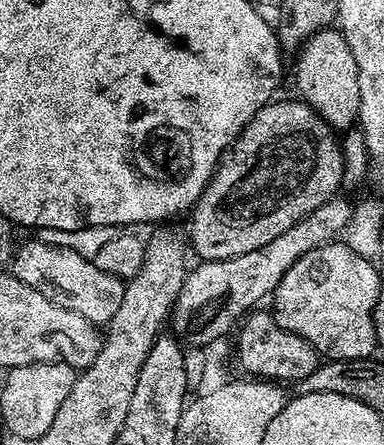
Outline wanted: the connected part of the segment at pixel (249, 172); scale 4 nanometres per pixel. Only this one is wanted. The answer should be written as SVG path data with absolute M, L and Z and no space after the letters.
M275 98L268 102L258 110L252 117L252 121L248 121L246 128L238 135L238 140L232 144L229 151L226 152L223 160L218 165L217 171L214 172L208 184L202 191L201 197L192 208L190 219L190 239L188 235L188 243L199 256L202 261L211 259L231 259L232 257L240 257L244 253L252 253L252 249L260 249L260 245L268 245L275 237L280 237L280 233L292 229L292 225L296 225L300 220L305 219L306 215L312 213L318 206L322 206L329 202L330 199L339 194L342 186L342 144L339 136L336 134L335 128L329 127L324 121L324 117L320 117L320 113L313 111L308 104L302 102L301 98L294 99Z

